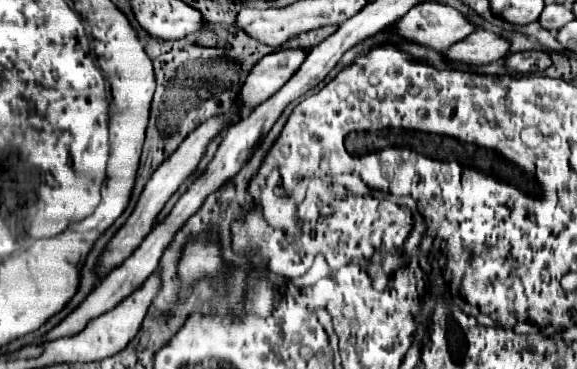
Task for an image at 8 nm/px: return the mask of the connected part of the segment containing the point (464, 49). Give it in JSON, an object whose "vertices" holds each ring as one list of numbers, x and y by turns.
{"vertices":[[487,30,471,32,467,38,451,44,443,56,451,64,483,66,495,60,501,60,509,52,509,42,501,36,495,36]]}

